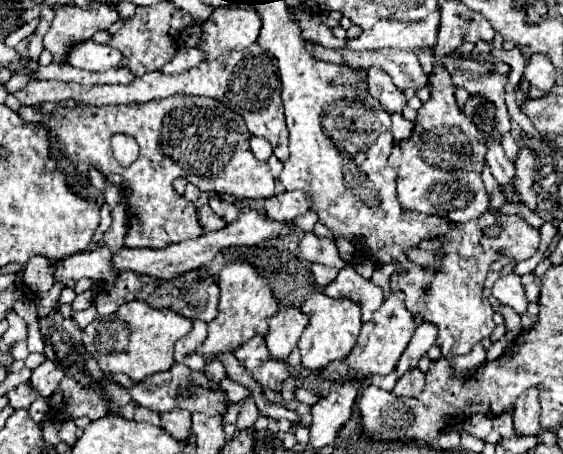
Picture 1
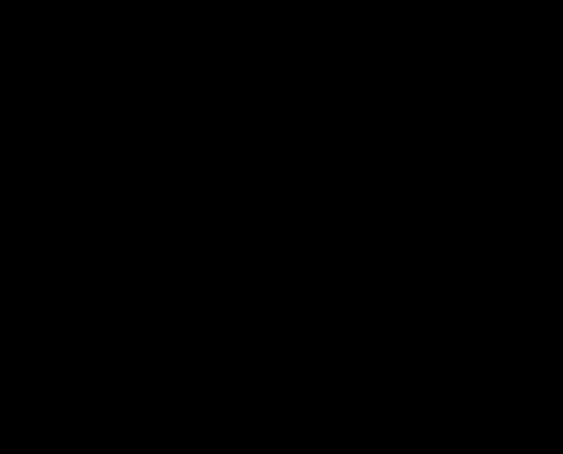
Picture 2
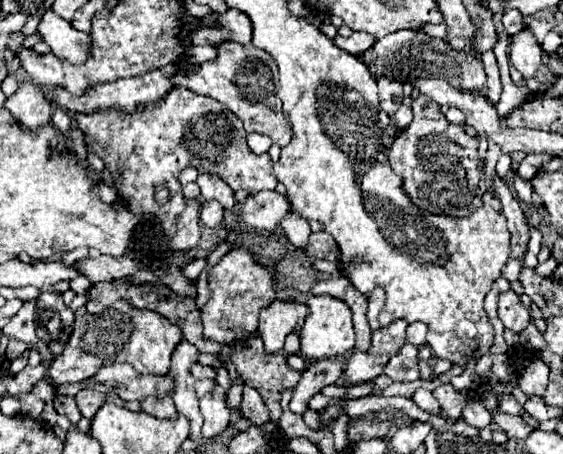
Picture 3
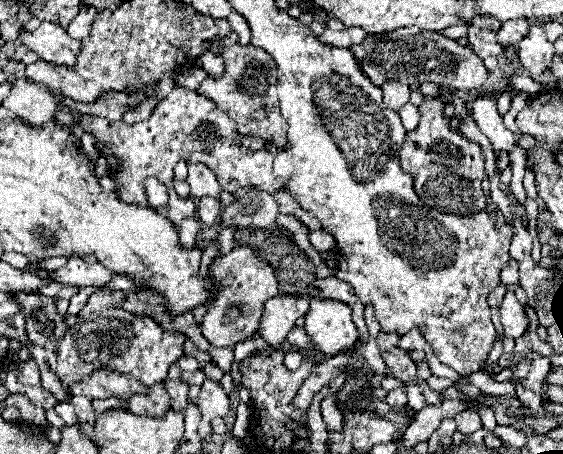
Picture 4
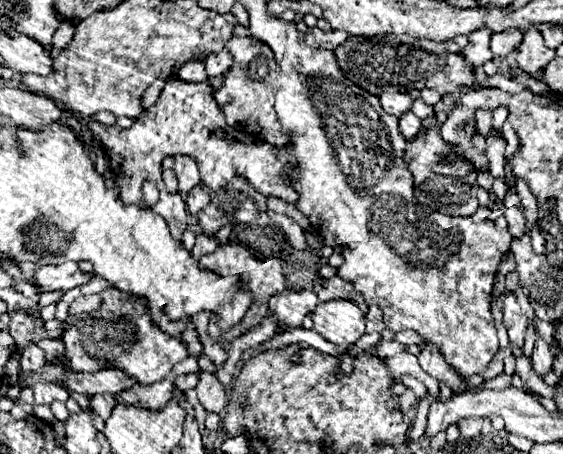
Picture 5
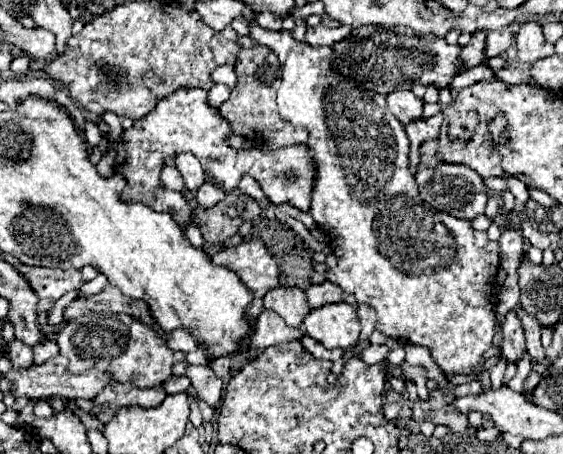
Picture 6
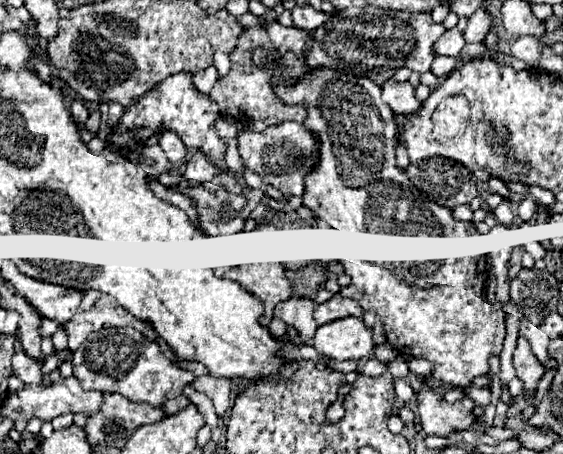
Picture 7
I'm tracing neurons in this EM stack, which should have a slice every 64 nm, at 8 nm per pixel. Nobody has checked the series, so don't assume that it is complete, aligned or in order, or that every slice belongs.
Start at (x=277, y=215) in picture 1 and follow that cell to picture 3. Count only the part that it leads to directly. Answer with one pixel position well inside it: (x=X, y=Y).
(x=265, y=209)

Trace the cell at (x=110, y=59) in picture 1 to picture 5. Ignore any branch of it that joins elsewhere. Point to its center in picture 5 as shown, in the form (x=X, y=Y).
(x=22, y=54)

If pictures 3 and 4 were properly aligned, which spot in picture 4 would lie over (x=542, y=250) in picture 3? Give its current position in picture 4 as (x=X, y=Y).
(x=546, y=248)

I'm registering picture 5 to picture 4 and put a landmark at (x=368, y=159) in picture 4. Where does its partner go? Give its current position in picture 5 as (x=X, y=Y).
(x=366, y=160)

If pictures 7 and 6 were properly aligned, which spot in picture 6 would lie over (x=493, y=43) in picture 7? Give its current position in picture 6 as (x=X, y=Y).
(x=504, y=64)

